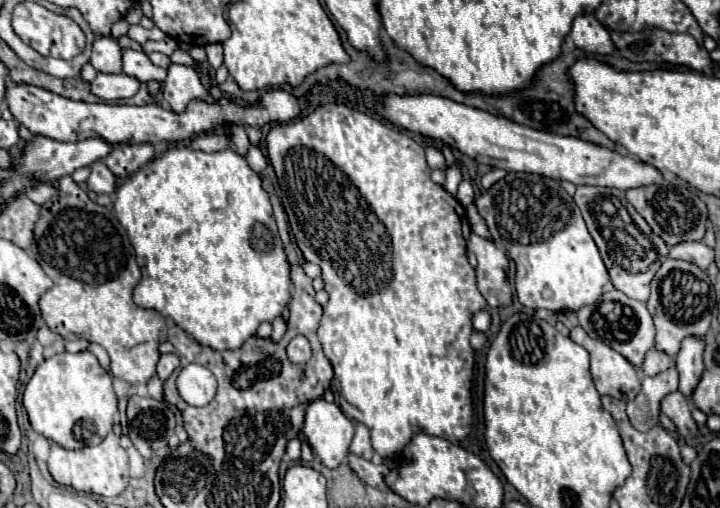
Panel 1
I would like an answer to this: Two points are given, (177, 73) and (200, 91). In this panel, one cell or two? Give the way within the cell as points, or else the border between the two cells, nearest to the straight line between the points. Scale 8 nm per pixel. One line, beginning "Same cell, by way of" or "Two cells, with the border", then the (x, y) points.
Same cell, by way of (194, 78)

